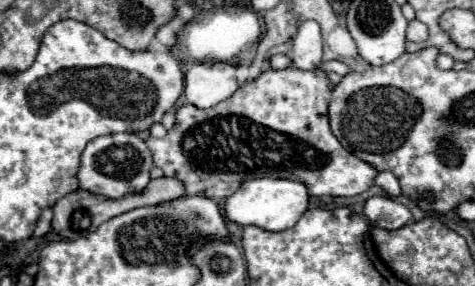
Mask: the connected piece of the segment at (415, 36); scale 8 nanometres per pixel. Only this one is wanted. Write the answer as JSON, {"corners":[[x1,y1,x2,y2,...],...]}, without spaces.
{"corners":[[409,22,409,28,407,28,407,40,411,42,425,42,427,38,427,26,423,22]]}

